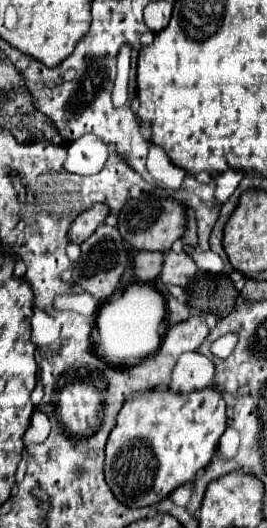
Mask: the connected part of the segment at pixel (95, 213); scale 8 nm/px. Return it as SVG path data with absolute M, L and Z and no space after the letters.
M94 204L90 210L82 212L70 226L70 240L74 244L82 244L84 240L88 240L88 236L92 236L92 232L96 232L100 224L104 224L108 214L110 212L108 208L104 208L104 204Z

